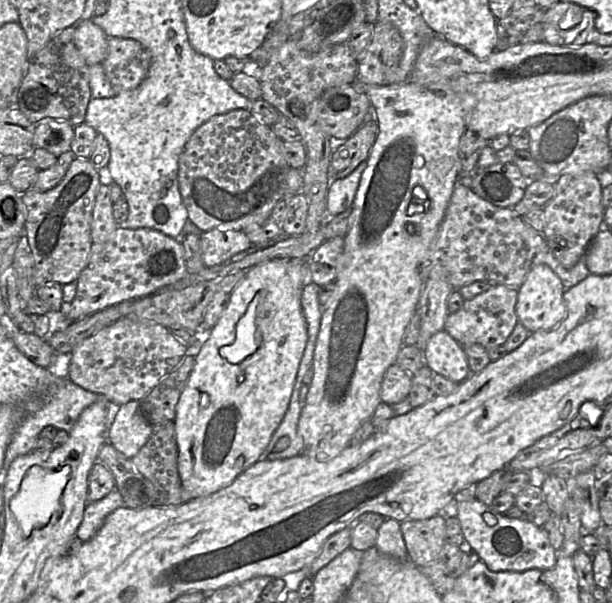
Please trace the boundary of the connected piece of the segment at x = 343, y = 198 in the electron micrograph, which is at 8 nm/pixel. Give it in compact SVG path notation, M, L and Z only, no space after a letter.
M363 161L348 176L332 180L329 184L326 207L330 217L335 217L347 209L351 209L361 174L366 166L367 162Z

